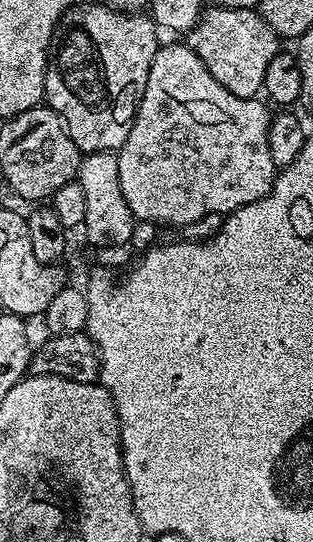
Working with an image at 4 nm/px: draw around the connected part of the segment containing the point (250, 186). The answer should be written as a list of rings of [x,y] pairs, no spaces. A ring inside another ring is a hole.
[[[175,40],[172,46],[160,45],[157,56],[153,56],[153,68],[149,68],[149,81],[145,84],[145,92],[139,101],[135,118],[131,121],[129,136],[123,147],[117,152],[117,172],[120,174],[121,193],[125,196],[125,204],[131,209],[133,218],[140,223],[156,222],[159,226],[191,226],[194,222],[209,217],[210,214],[226,216],[245,204],[254,204],[257,200],[261,200],[270,192],[277,177],[277,167],[273,164],[273,156],[269,154],[269,124],[273,114],[267,109],[269,106],[266,101],[258,97],[233,96],[229,88],[217,84],[217,80],[209,76],[209,68],[205,68],[205,64],[201,64],[197,54],[182,41]]]

